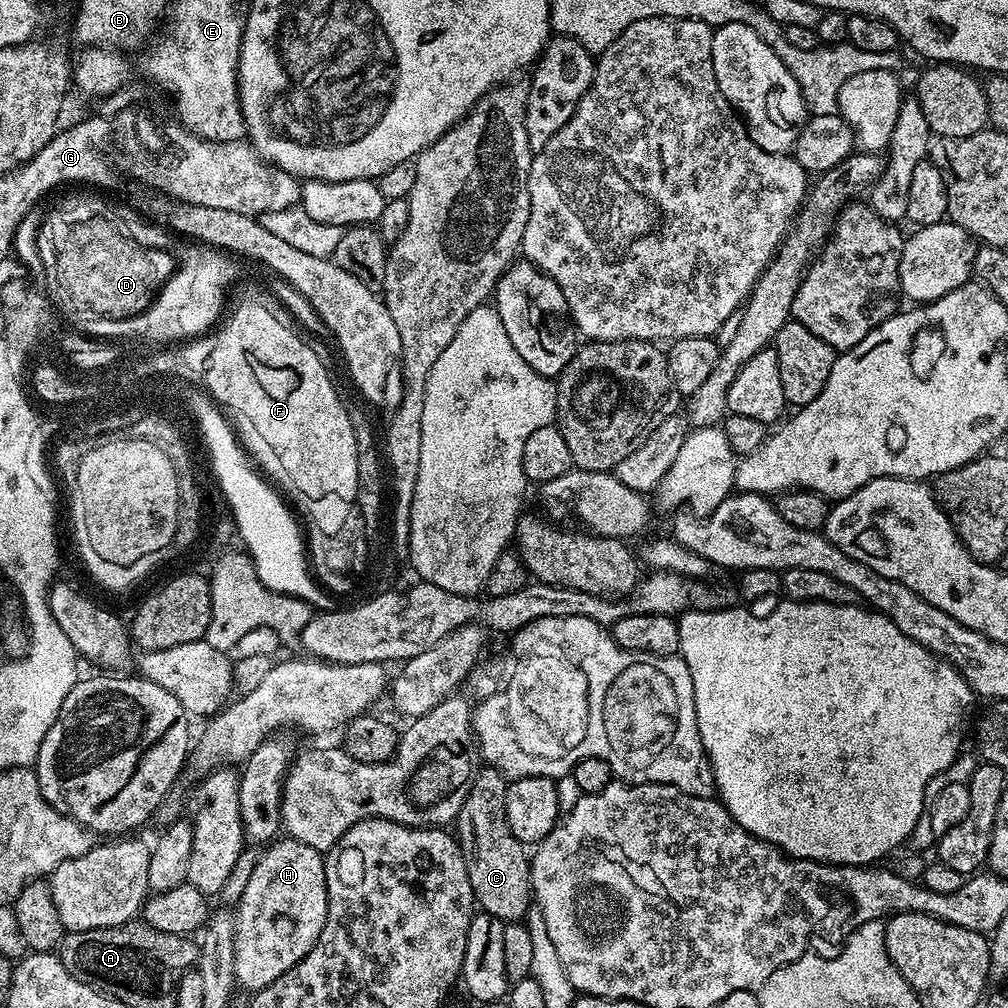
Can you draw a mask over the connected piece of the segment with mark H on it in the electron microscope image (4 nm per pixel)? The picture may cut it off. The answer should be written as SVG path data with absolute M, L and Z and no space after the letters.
M289 836L273 841L261 853L243 894L248 896L248 900L240 900L235 913L234 978L240 988L257 992L296 965L313 948L322 932L328 913L328 887L321 851Z

